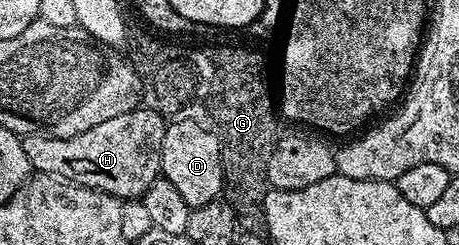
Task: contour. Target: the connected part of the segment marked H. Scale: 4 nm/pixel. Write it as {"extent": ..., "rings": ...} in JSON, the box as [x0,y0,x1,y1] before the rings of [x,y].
{"extent":[22,107,168,199],"rings":[[[139,107],[116,119],[71,137],[22,137],[31,170],[54,173],[89,189],[99,189],[119,199],[138,199],[162,171],[162,144],[168,121],[153,107]]]}

